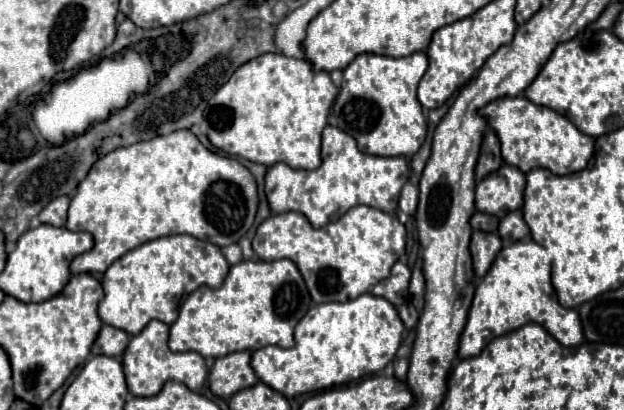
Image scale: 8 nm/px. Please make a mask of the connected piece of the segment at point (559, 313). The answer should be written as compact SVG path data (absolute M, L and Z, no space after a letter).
M518 240L500 250L490 272L482 278L476 288L472 308L468 314L468 324L460 338L460 358L478 356L488 342L494 338L512 332L528 322L536 322L544 326L562 346L578 346L584 340L580 316L572 308L560 306L556 298L556 290L550 280L552 256L548 250L534 240Z

